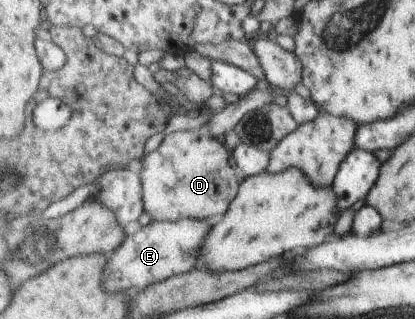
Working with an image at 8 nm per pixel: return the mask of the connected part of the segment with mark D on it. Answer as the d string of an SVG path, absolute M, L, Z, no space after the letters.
M175 131L165 136L154 151L148 151L136 166L143 185L143 207L153 221L176 221L180 218L209 219L223 215L234 201L240 187L223 187L231 181L231 154L223 139L203 131Z

